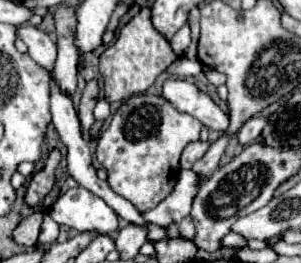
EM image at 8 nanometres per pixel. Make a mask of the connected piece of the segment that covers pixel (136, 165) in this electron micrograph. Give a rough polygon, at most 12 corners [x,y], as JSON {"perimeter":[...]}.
{"perimeter":[[133,95],[97,141],[137,211],[173,189],[201,123]]}

